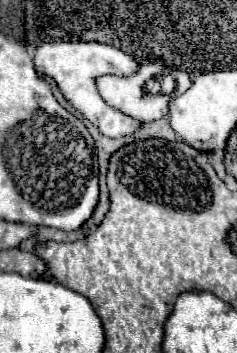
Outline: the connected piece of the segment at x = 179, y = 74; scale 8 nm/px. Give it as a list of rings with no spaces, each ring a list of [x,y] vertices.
[[[172,70],[172,76],[174,76],[174,80],[176,80],[176,90],[174,90],[172,96],[184,94],[184,92],[190,88],[190,84],[192,84],[190,76],[188,76],[186,72],[182,72],[182,70]]]

